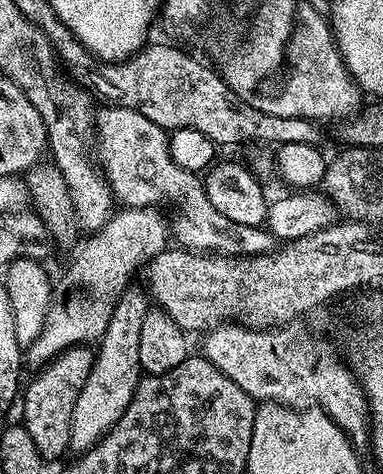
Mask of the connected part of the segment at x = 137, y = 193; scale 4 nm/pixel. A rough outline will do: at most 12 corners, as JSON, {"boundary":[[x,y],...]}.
{"boundary":[[116,105],[95,119],[109,188],[125,207],[145,195],[141,155],[168,147],[165,128]]}

